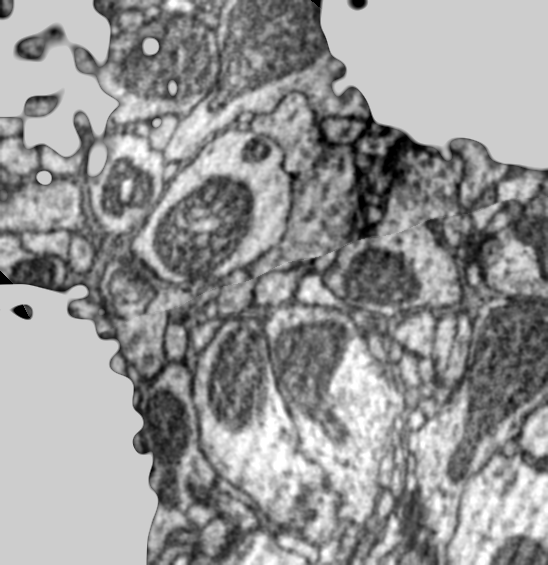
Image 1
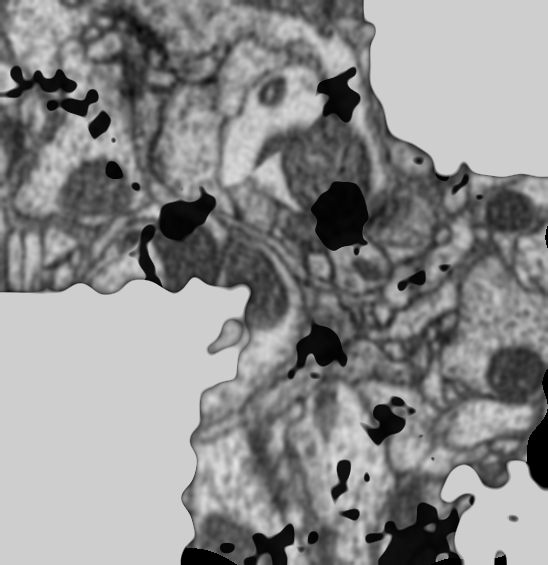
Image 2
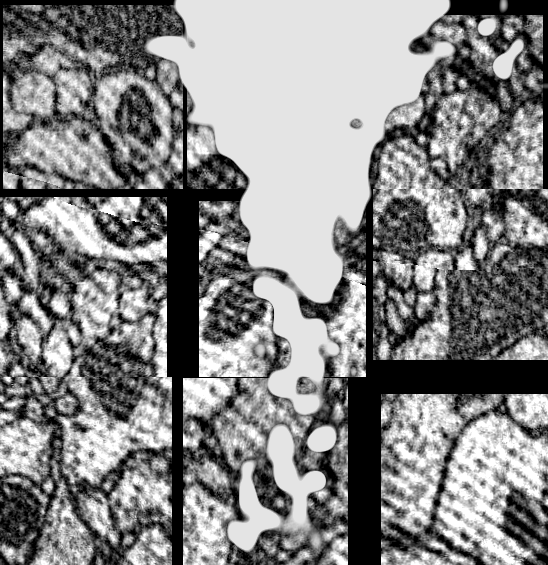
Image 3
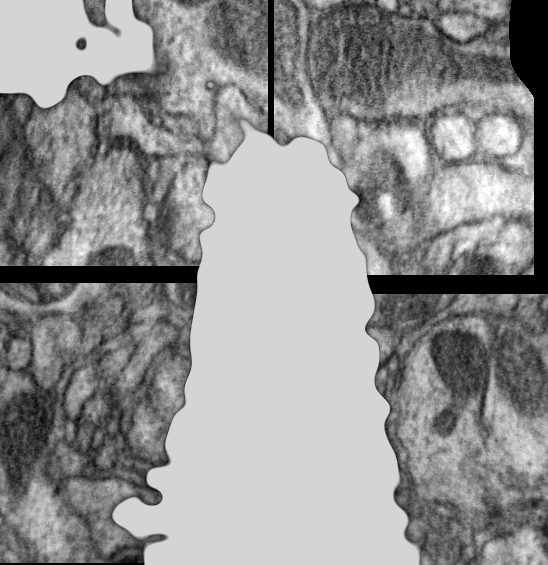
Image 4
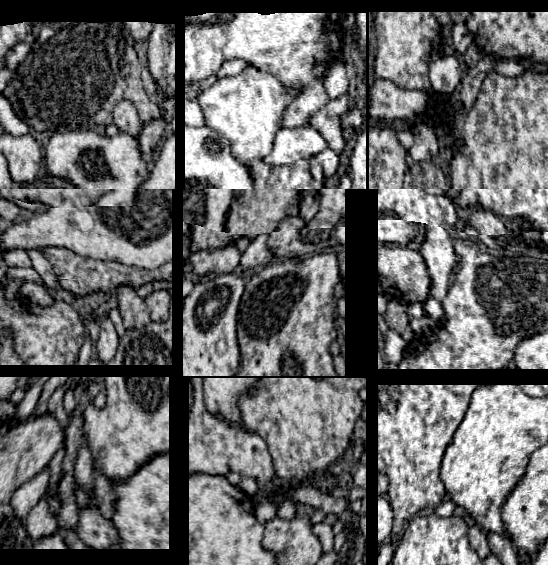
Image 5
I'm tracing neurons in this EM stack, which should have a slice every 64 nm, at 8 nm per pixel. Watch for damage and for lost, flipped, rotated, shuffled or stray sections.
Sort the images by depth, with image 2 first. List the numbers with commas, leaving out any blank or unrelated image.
2, 1, 4, 3, 5

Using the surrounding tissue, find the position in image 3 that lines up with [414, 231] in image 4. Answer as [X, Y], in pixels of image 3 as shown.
[103, 177]

